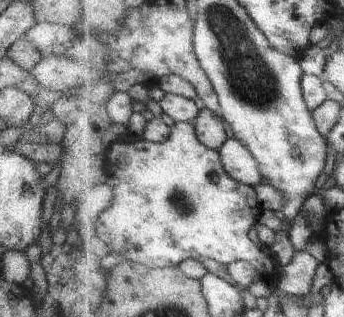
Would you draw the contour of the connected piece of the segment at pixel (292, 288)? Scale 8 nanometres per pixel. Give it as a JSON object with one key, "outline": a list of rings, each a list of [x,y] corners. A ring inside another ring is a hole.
{"outline":[[[294,250],[292,260],[278,273],[277,287],[288,295],[306,295],[313,287],[313,279],[320,262],[305,250]]]}

